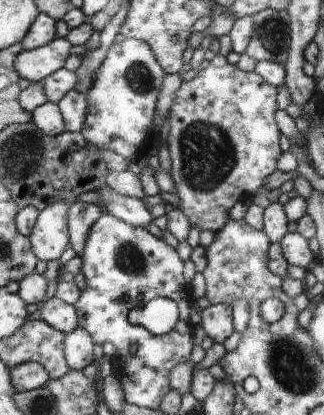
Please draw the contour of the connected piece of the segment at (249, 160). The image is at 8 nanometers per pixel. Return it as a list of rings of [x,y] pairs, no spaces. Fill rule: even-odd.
[[[221,55],[214,57],[208,67],[204,67],[190,81],[182,81],[169,110],[168,148],[172,158],[170,176],[175,193],[180,198],[179,208],[192,227],[197,224],[202,231],[221,232],[228,222],[228,211],[234,207],[234,201],[240,201],[244,191],[252,191],[254,195],[260,189],[262,179],[276,169],[276,161],[280,157],[280,131],[276,127],[274,113],[276,88],[260,74],[245,73],[230,65]]]

